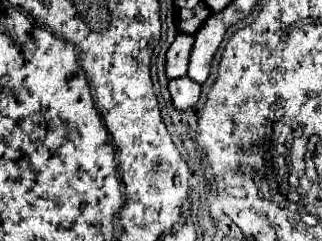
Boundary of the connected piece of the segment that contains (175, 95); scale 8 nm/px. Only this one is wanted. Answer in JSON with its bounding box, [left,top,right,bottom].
[168,77,200,111]

